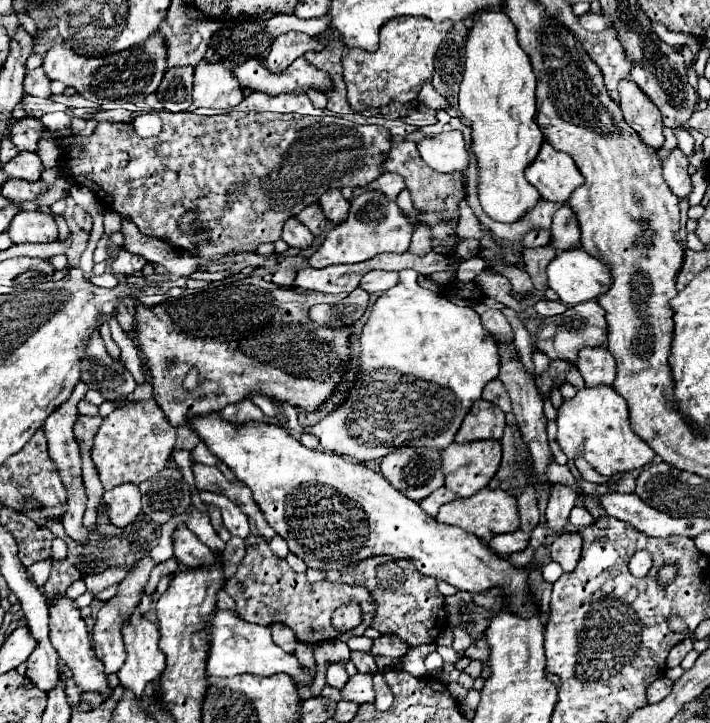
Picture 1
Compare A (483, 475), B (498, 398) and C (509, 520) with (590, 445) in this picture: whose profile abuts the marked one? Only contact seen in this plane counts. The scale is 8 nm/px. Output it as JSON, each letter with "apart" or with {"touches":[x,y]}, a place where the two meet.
{"A":"apart","B":"apart","C":"apart"}

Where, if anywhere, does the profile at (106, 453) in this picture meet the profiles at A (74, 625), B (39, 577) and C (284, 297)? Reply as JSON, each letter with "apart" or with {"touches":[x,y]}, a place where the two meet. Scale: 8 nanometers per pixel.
{"A":"apart","B":"apart","C":{"touches":[163,414]}}

